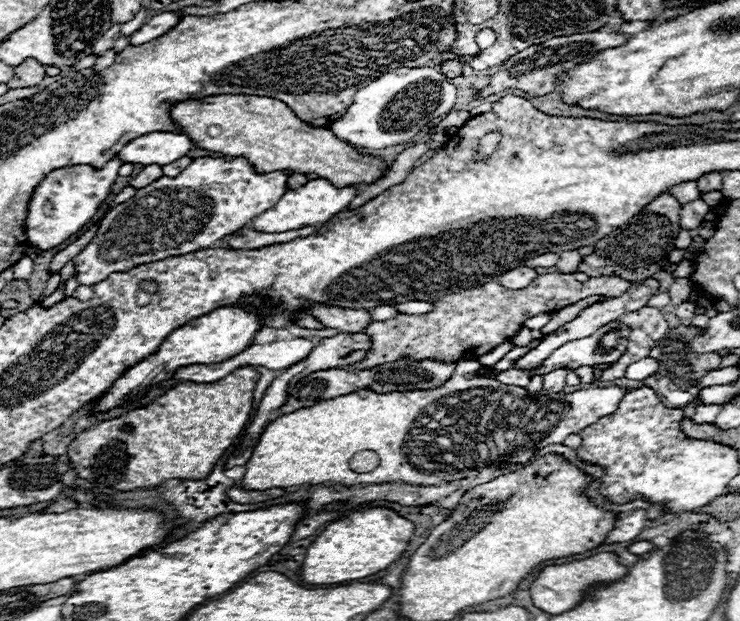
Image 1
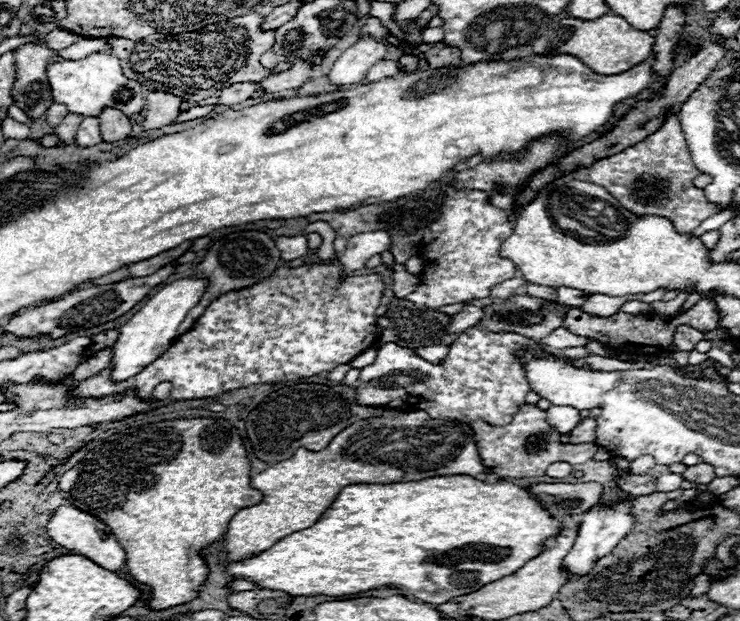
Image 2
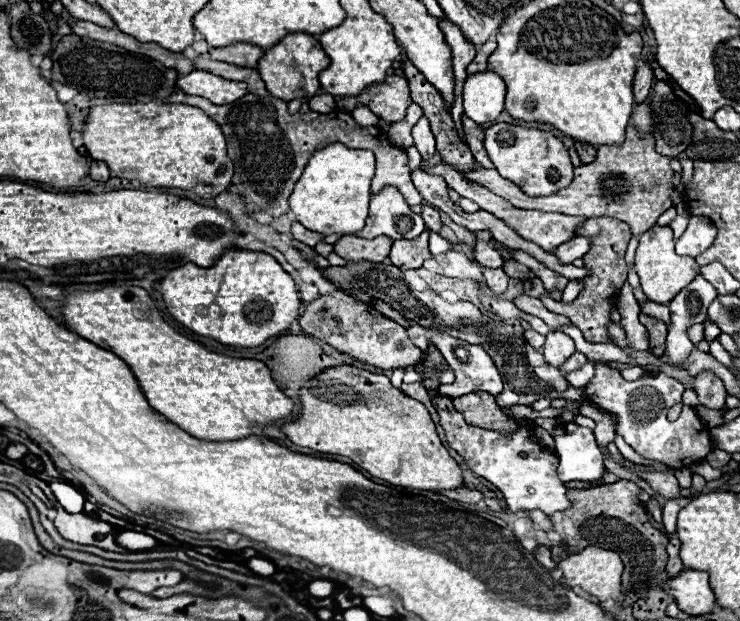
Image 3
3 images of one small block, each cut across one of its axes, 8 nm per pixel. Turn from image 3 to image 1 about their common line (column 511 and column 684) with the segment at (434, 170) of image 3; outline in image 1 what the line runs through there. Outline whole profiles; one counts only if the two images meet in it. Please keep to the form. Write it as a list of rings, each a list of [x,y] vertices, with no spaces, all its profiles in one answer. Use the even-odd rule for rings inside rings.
[[[694,200],[694,202],[688,202],[682,206],[680,210],[680,224],[682,228],[688,228],[688,230],[694,230],[694,228],[700,228],[702,226],[702,218],[704,214],[710,210],[710,206],[704,202],[704,200]]]

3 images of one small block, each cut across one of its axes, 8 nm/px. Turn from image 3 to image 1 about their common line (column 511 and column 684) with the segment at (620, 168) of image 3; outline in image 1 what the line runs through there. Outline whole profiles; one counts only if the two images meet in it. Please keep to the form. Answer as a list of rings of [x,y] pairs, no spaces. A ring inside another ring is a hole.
[[[680,182],[676,186],[670,188],[670,194],[680,202],[692,202],[696,198],[700,198],[700,190],[698,190],[698,184],[696,182]]]

